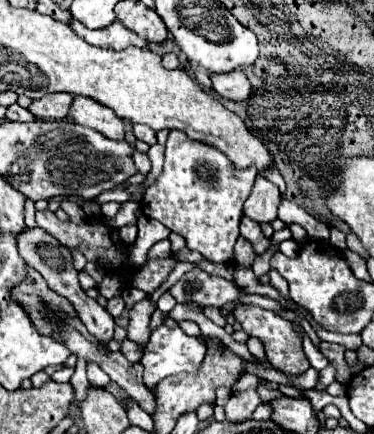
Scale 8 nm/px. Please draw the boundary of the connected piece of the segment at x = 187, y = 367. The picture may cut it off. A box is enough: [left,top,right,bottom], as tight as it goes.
[143,324,205,390]

